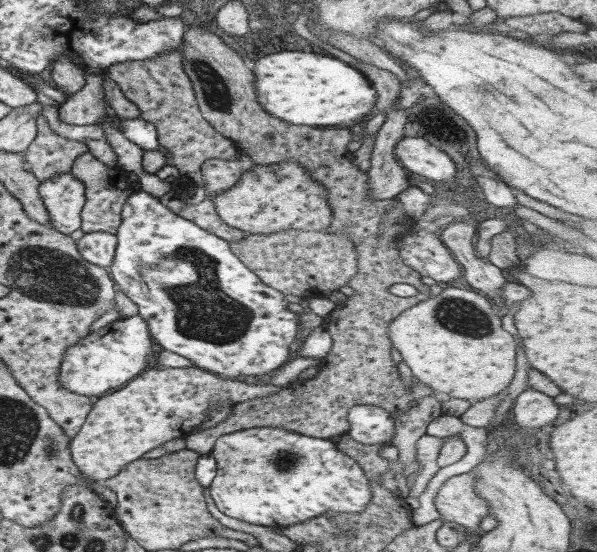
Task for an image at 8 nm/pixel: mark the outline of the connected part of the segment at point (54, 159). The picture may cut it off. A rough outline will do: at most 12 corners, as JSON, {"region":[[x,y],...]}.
{"region":[[41,115],[23,162],[39,184],[89,153]]}

